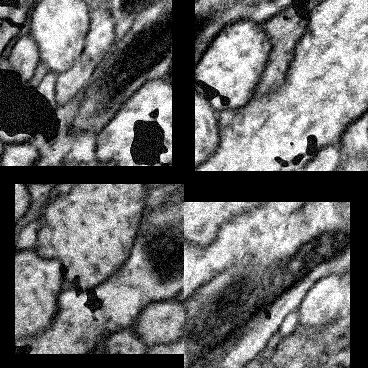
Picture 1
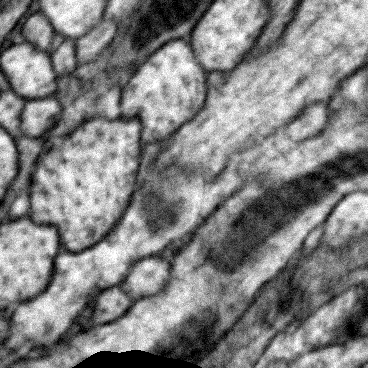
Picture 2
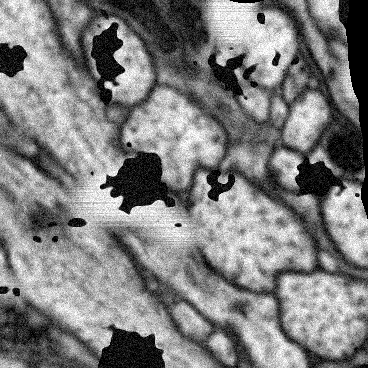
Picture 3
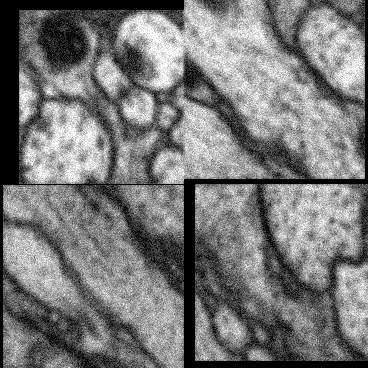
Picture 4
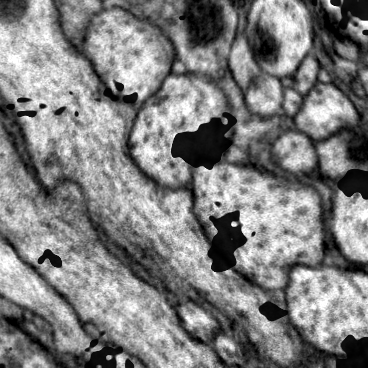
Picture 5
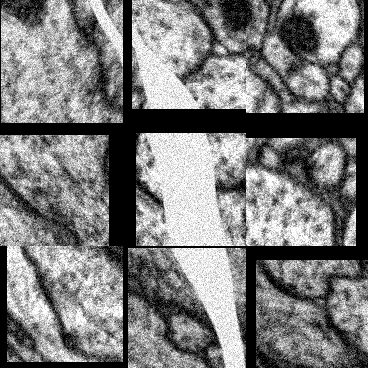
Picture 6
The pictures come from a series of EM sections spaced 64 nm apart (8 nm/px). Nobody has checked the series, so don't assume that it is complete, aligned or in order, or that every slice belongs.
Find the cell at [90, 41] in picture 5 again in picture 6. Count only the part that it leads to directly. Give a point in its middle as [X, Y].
[161, 30]

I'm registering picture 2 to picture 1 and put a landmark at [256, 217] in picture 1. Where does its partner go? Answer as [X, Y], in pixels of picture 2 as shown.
[263, 145]

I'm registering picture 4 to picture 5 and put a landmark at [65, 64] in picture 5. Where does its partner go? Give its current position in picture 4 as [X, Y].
[280, 62]

